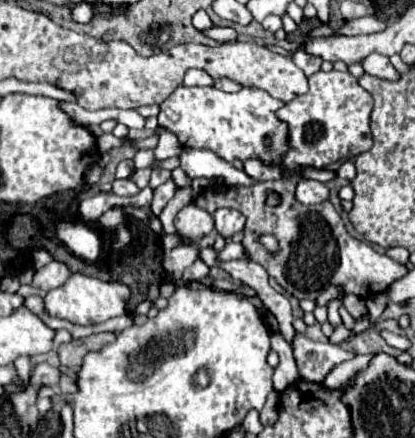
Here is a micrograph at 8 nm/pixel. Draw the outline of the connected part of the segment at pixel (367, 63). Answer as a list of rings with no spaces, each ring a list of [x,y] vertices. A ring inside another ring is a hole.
[[[370,54],[368,58],[364,58],[362,66],[364,66],[364,72],[370,74],[370,76],[386,78],[386,80],[398,78],[398,72],[392,68],[388,56],[382,56],[382,54]]]

